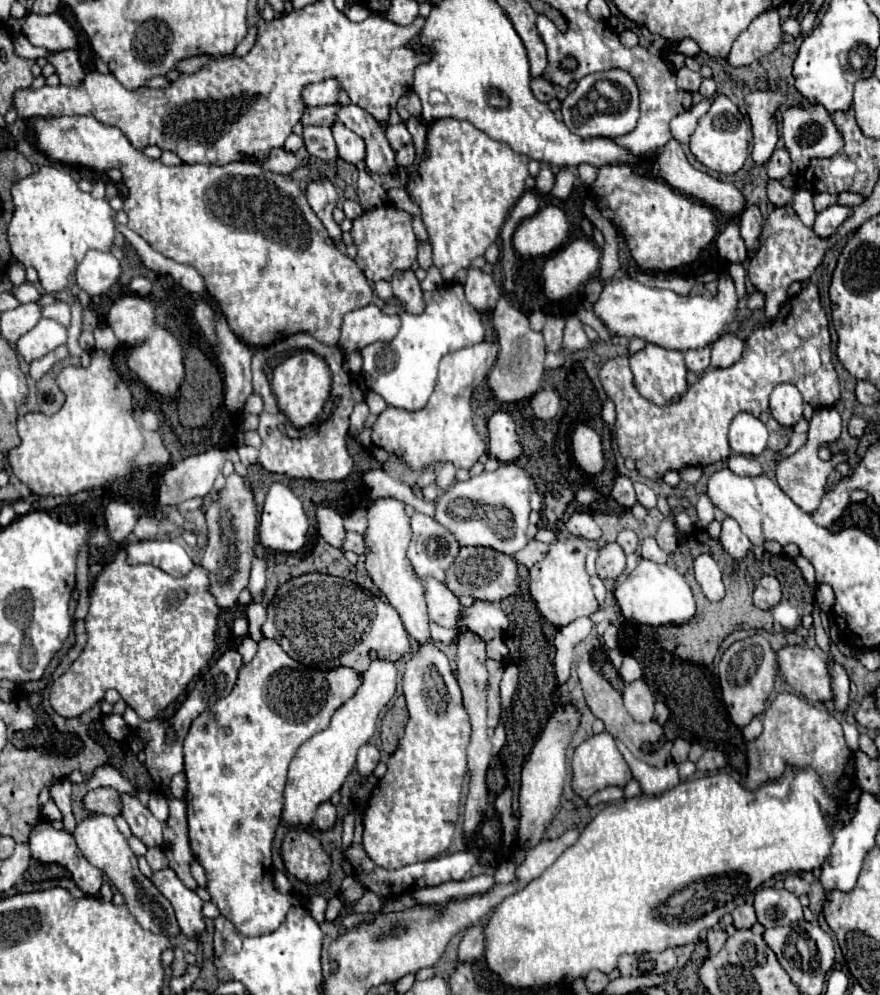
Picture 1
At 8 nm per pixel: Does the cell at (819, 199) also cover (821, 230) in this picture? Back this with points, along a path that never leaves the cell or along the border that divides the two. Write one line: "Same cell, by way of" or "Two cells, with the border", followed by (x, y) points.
Two cells, with the border (815, 213), (820, 213), (822, 212), (822, 210), (828, 208), (828, 206), (833, 206), (835, 203), (837, 203)

